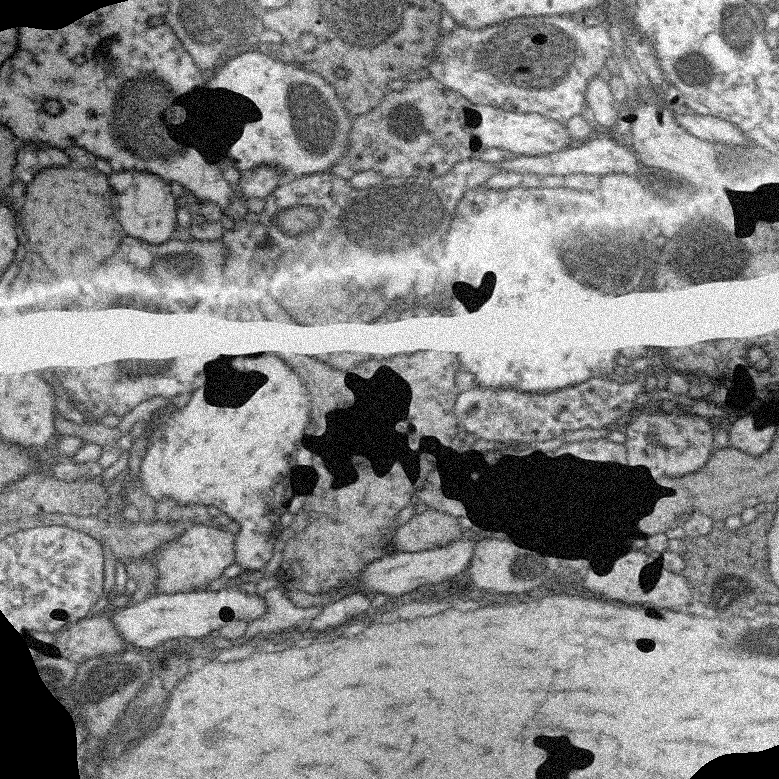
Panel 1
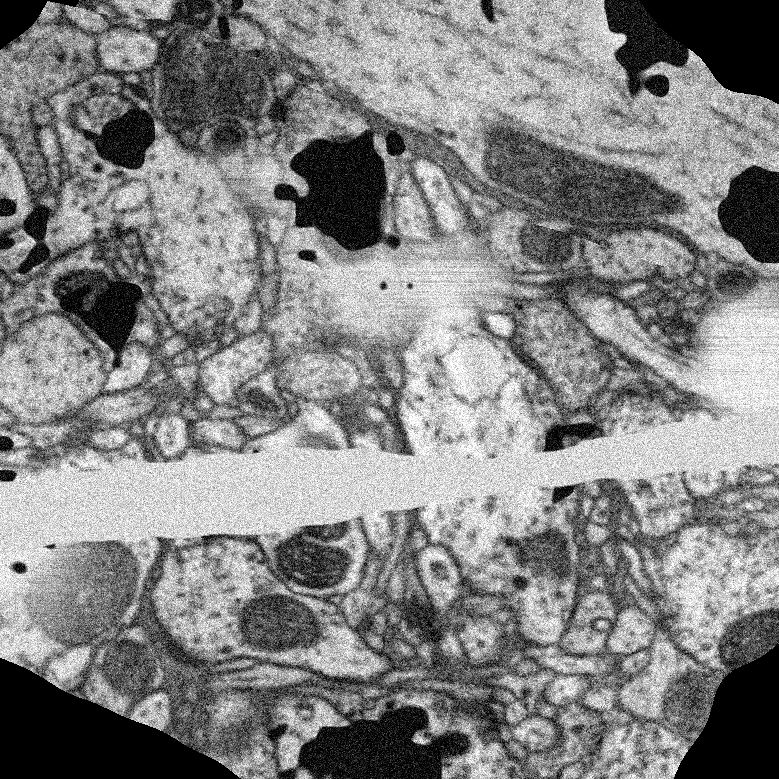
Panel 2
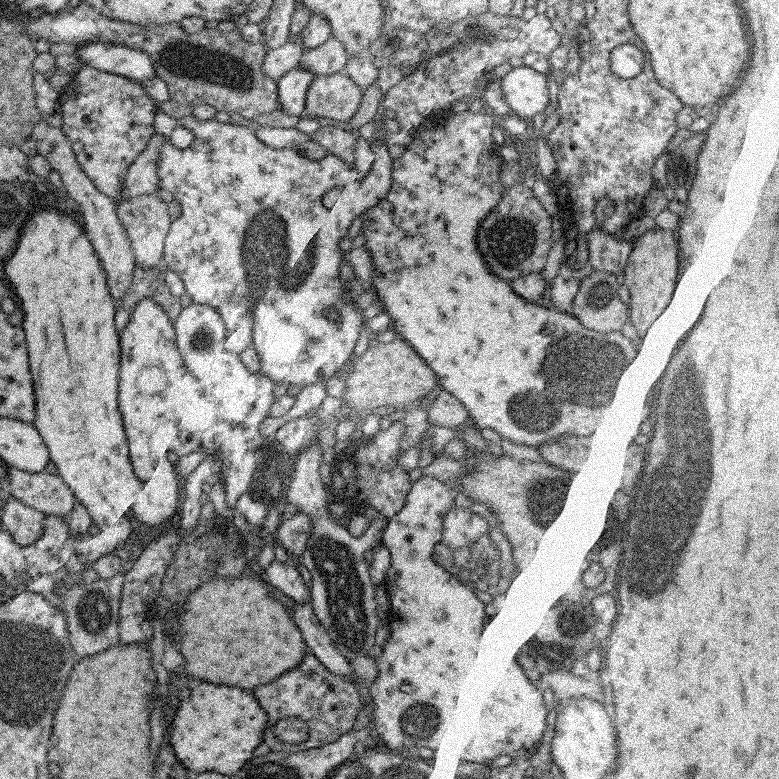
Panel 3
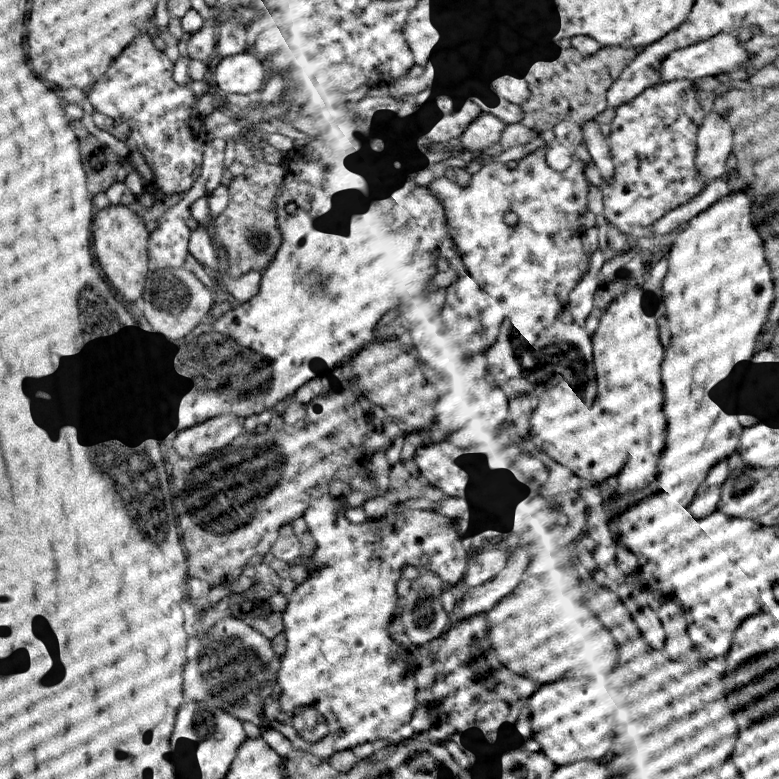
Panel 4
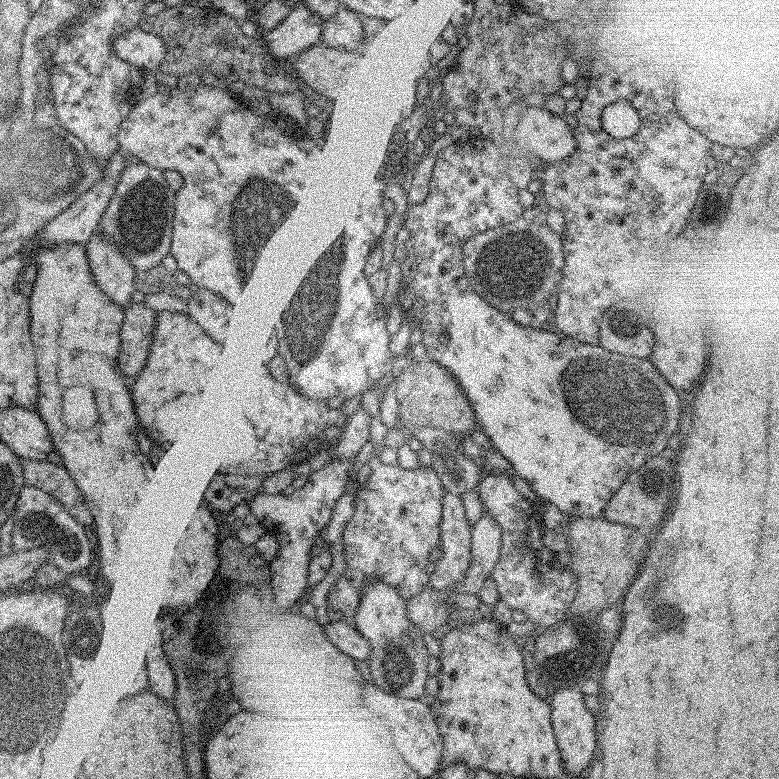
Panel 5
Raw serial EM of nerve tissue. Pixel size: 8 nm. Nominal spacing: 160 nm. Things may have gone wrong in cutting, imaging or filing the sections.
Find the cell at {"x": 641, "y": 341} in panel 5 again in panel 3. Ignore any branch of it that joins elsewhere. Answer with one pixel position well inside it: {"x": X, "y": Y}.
{"x": 597, "y": 305}

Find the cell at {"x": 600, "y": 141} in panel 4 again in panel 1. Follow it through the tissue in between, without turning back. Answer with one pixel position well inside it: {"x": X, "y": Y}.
{"x": 716, "y": 129}

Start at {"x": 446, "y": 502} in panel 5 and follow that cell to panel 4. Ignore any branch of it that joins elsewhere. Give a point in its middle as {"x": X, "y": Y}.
{"x": 340, "y": 659}

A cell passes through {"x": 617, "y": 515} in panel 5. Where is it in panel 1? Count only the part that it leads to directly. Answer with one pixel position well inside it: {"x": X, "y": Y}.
{"x": 431, "y": 529}

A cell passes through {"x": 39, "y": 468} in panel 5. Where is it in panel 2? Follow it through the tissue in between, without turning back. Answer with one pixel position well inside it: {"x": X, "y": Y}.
{"x": 123, "y": 670}

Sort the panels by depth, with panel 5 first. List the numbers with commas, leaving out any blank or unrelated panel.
5, 3, 4, 2, 1

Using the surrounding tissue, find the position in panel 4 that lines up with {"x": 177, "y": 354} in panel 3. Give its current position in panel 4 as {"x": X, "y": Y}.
{"x": 586, "y": 373}

